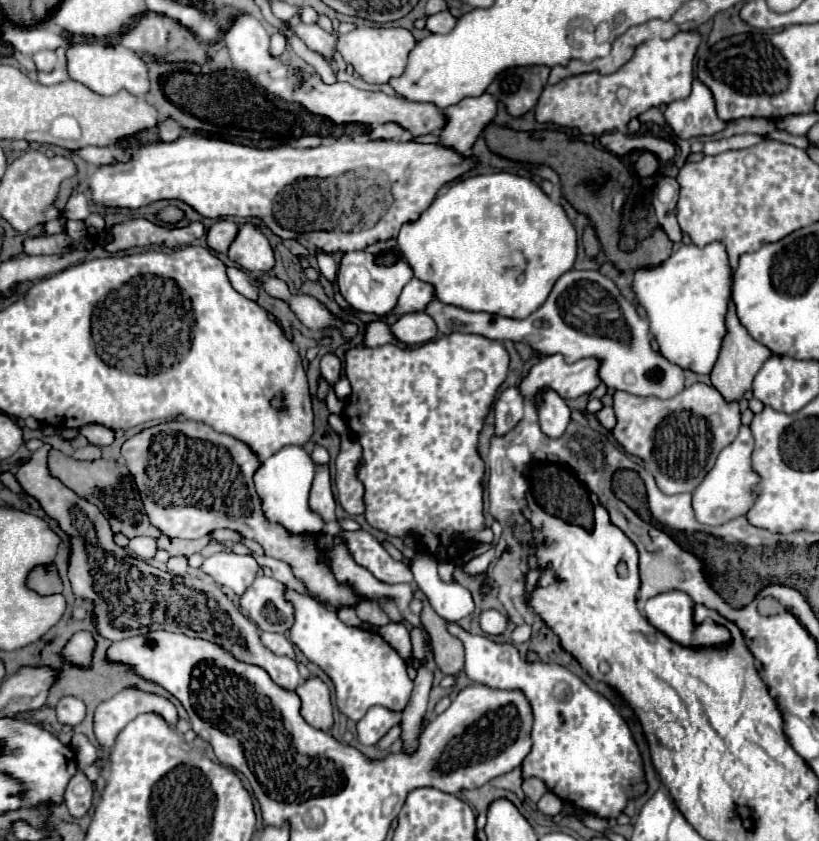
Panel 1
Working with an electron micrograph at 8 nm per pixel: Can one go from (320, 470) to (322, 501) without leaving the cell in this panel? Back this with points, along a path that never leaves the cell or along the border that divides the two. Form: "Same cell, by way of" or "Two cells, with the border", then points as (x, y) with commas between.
Same cell, by way of (321, 486)

